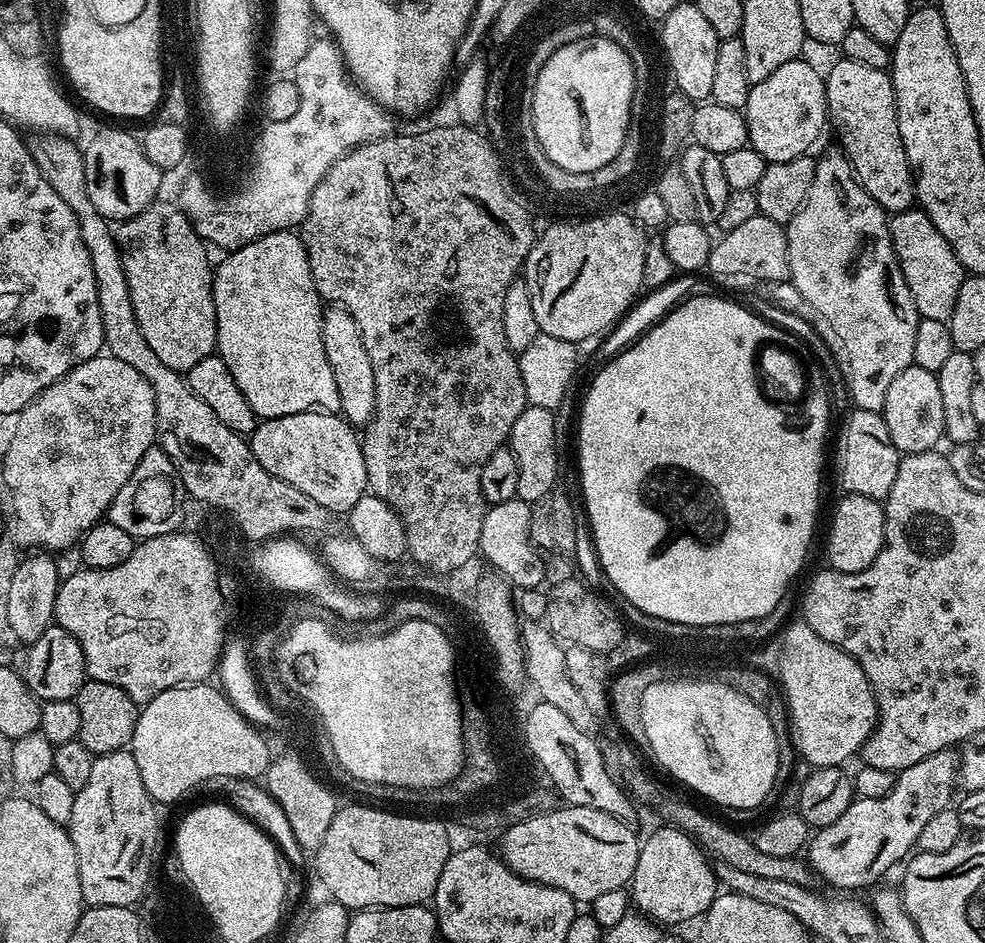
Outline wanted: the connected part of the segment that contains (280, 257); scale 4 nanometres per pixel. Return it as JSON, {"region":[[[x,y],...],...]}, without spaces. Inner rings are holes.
{"region":[[[295,231],[271,232],[260,236],[256,240],[249,240],[241,248],[233,248],[221,264],[215,265],[212,274],[212,293],[214,294],[214,306],[216,307],[216,352],[224,359],[230,374],[234,374],[234,382],[238,382],[238,390],[246,397],[246,402],[254,410],[254,414],[260,420],[270,418],[282,418],[286,414],[298,414],[299,412],[340,412],[340,399],[338,398],[338,386],[334,383],[334,374],[330,371],[330,362],[326,362],[326,350],[322,350],[322,301],[318,290],[314,286],[314,278],[310,270],[308,255],[304,249],[304,241]]]}

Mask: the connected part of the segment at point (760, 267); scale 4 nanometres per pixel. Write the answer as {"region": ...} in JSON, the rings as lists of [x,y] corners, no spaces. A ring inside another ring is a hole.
{"region":[[[757,215],[748,219],[743,226],[734,226],[723,233],[721,240],[717,239],[710,250],[710,258],[706,265],[707,271],[716,276],[733,276],[736,280],[784,280],[788,275],[788,234],[785,225],[774,222],[770,218]]]}

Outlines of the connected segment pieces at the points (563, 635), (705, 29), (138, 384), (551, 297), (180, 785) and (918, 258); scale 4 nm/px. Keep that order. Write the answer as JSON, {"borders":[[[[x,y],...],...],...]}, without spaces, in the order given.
{"borders":[[[[580,578],[558,582],[547,589],[548,605],[544,620],[546,627],[557,640],[565,645],[585,648],[588,654],[608,653],[622,642],[626,624],[619,611],[615,612],[598,593],[587,588]]],[[[695,2],[674,6],[674,10],[664,16],[659,28],[658,44],[664,49],[664,56],[669,62],[669,70],[678,90],[682,90],[694,102],[707,101],[714,90],[714,66],[718,59],[720,36],[714,34],[710,22],[706,22]]],[[[101,354],[82,362],[74,370],[70,370],[58,382],[46,386],[42,394],[38,394],[15,417],[16,425],[12,428],[12,437],[8,440],[8,449],[4,452],[4,516],[8,519],[11,539],[24,550],[43,550],[48,554],[57,554],[65,548],[75,545],[81,536],[87,534],[94,525],[105,519],[110,505],[114,502],[114,494],[122,486],[126,486],[126,478],[134,474],[134,466],[142,462],[142,454],[150,450],[156,443],[156,415],[154,414],[154,390],[150,390],[150,382],[134,370],[134,366],[122,362],[118,358]]],[[[608,216],[607,219],[593,220],[589,224],[580,224],[577,227],[558,227],[553,228],[548,235],[544,236],[540,244],[535,247],[535,252],[531,252],[524,260],[522,269],[522,279],[524,284],[530,290],[530,303],[534,306],[534,318],[538,318],[538,326],[543,335],[550,338],[562,338],[566,342],[579,345],[580,340],[588,340],[591,336],[607,333],[625,315],[641,295],[644,288],[644,279],[642,278],[642,265],[646,262],[646,246],[648,240],[646,233],[633,227],[629,220],[623,216]]],[[[205,682],[202,684],[186,684],[182,688],[171,688],[170,690],[162,690],[162,694],[158,694],[158,698],[154,698],[150,703],[143,705],[139,709],[136,725],[134,726],[134,734],[130,751],[134,762],[138,762],[138,770],[142,774],[142,786],[146,786],[149,796],[157,805],[172,804],[175,800],[180,800],[187,794],[191,788],[199,789],[206,782],[206,778],[215,778],[230,776],[232,778],[246,778],[247,780],[256,780],[263,777],[267,773],[270,763],[270,755],[268,756],[268,744],[263,740],[261,729],[255,724],[252,724],[233,706],[231,701],[225,696],[224,692],[219,687],[211,688],[211,683]]],[[[916,206],[895,213],[888,229],[892,235],[892,249],[896,261],[902,270],[902,278],[910,290],[910,298],[914,298],[916,313],[922,320],[934,318],[948,321],[950,314],[954,314],[954,301],[958,298],[958,290],[962,290],[966,275],[950,242],[946,242],[946,238],[938,234],[938,226],[934,226],[934,222],[930,222],[926,213]]]]}

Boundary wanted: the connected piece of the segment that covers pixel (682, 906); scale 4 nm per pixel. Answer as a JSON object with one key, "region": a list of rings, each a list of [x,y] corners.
{"region":[[[663,826],[643,837],[638,866],[630,885],[630,900],[643,915],[661,926],[684,924],[703,917],[718,895],[718,876],[708,865],[704,848],[689,833],[675,826]]]}

